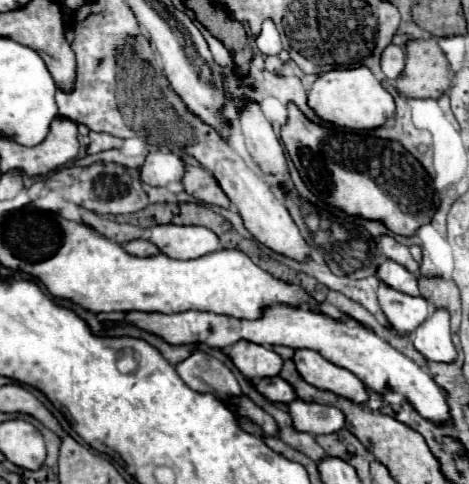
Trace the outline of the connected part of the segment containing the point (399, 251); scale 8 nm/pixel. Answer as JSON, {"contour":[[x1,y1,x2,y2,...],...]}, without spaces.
{"contour":[[381,236,377,238,377,244,379,244,379,250,389,258,389,260,395,260,397,264,409,268,409,272,413,272,415,276,419,274,419,262,413,260,413,256,409,254,409,248,395,242,391,236]]}

